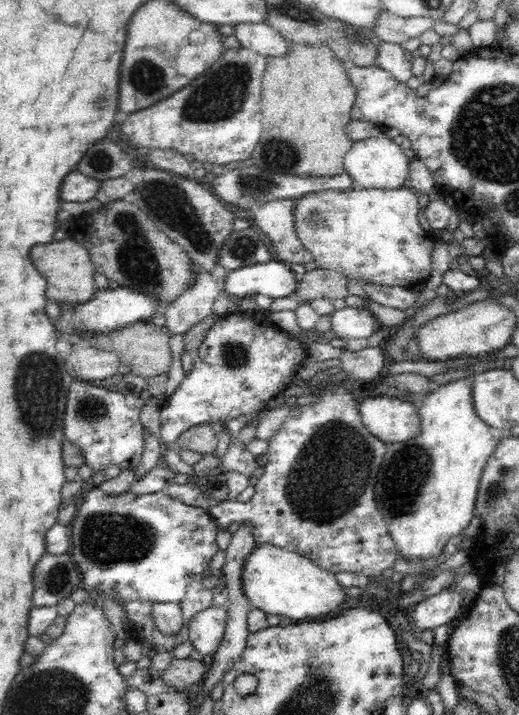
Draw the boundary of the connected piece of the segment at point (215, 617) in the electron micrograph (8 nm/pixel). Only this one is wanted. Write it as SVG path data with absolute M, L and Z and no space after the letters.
M214 606L196 613L188 622L189 640L200 655L216 652L225 633L227 607Z

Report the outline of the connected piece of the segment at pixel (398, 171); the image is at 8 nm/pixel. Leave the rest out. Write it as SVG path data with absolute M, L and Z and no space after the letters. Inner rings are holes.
M384 134L376 137L353 141L350 150L345 154L344 172L352 177L353 188L358 190L378 187L378 189L393 189L407 185L409 166L412 162L397 142Z

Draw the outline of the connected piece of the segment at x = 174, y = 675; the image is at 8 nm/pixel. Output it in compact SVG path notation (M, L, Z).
M173 658L170 666L162 671L162 679L178 691L188 691L193 684L201 685L208 668L201 659Z

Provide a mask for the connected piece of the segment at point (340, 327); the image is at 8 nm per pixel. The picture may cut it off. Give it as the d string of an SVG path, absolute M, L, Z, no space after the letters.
M344 307L331 314L331 331L344 340L368 338L378 326L372 311L366 308Z

